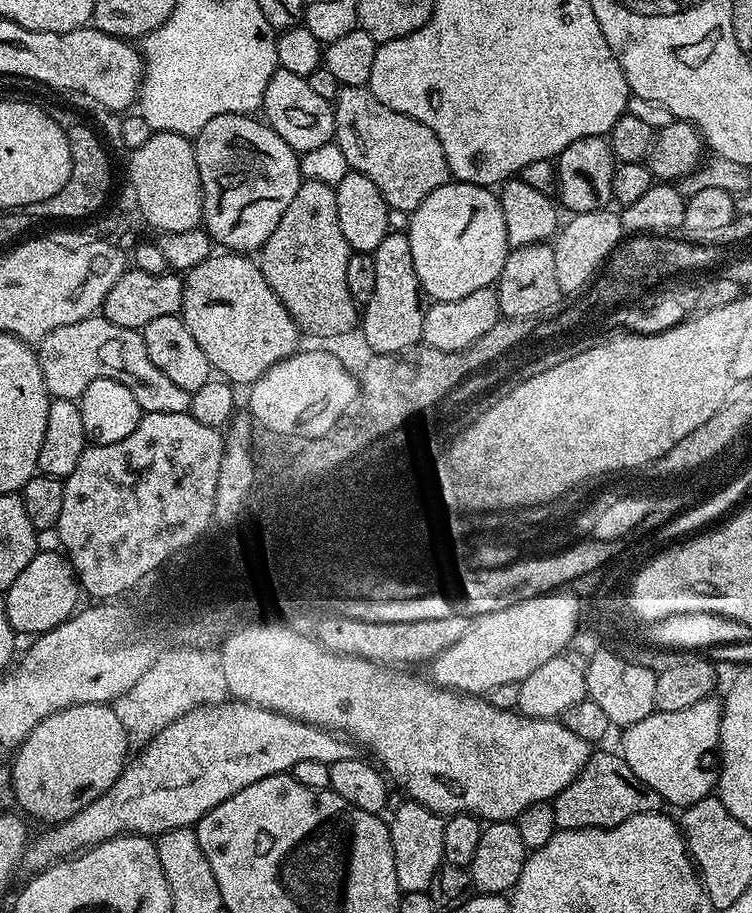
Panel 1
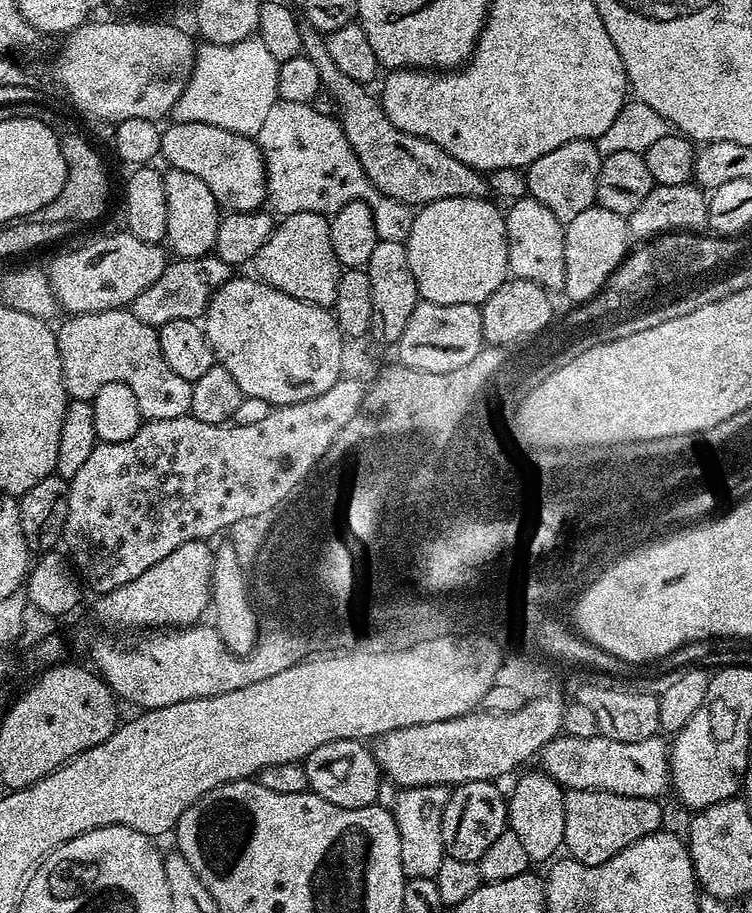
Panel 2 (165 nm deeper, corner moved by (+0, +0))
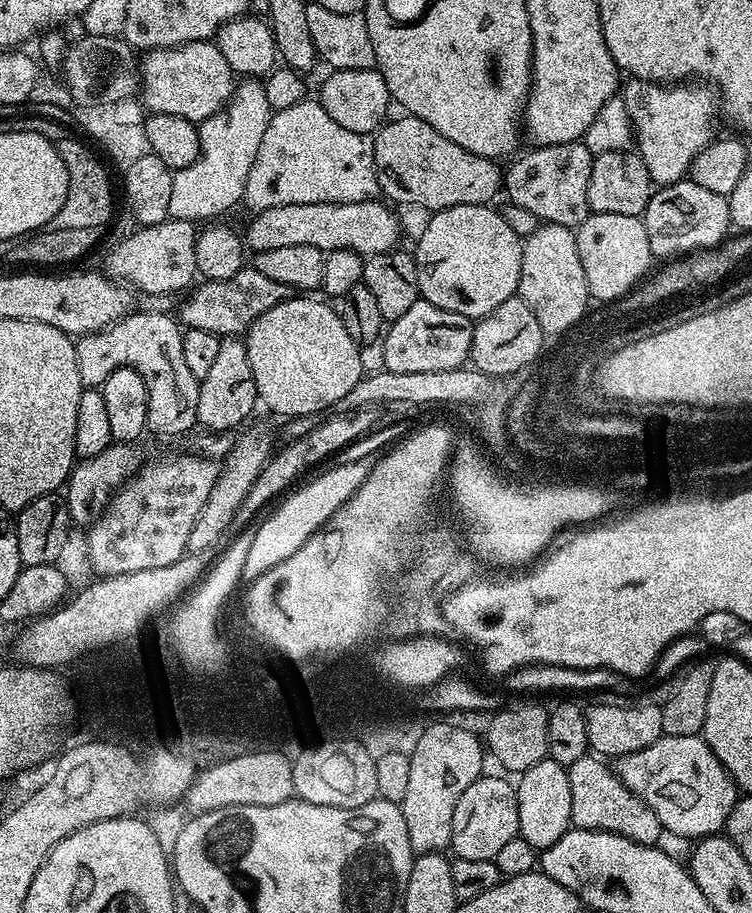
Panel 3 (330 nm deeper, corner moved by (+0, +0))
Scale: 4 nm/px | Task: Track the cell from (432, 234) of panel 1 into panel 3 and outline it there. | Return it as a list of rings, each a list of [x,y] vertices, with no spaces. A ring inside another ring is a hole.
[[[487,204],[454,206],[427,217],[428,225],[420,232],[420,241],[414,247],[420,296],[442,310],[479,318],[490,314],[506,298],[517,295],[522,270],[522,238],[507,225],[501,213]]]

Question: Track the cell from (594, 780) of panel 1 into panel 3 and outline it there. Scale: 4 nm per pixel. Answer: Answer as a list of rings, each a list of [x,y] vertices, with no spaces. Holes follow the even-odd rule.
[[[595,754],[578,758],[578,762],[567,765],[570,778],[570,814],[572,828],[594,830],[595,832],[613,832],[622,838],[630,838],[639,844],[661,843],[660,836],[665,835],[664,828],[658,822],[658,814],[638,798],[621,782],[611,767]]]

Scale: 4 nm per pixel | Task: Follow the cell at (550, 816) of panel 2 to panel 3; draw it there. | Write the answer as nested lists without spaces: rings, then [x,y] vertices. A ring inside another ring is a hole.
[[[544,759],[530,770],[519,773],[515,781],[518,798],[518,826],[520,837],[537,850],[554,846],[558,838],[562,838],[572,828],[570,814],[570,778],[565,765]]]

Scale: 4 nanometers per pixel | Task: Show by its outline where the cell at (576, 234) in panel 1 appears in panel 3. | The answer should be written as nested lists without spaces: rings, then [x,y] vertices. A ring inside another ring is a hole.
[[[592,212],[580,223],[579,228],[575,229],[575,234],[578,258],[582,258],[582,270],[586,270],[588,294],[593,301],[619,300],[645,279],[653,267],[654,257],[650,250],[650,242],[646,238],[646,226],[641,217]]]

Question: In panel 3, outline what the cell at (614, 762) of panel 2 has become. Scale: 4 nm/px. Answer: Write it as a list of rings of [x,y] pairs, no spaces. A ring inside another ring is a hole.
[[[703,735],[659,736],[650,746],[619,757],[615,761],[614,771],[631,792],[638,794],[638,798],[642,798],[642,802],[646,802],[646,806],[658,814],[658,822],[668,834],[673,832],[676,836],[692,836],[691,838],[715,836],[727,825],[730,814],[736,809],[736,783],[722,762],[714,758],[714,750],[710,750]]]

